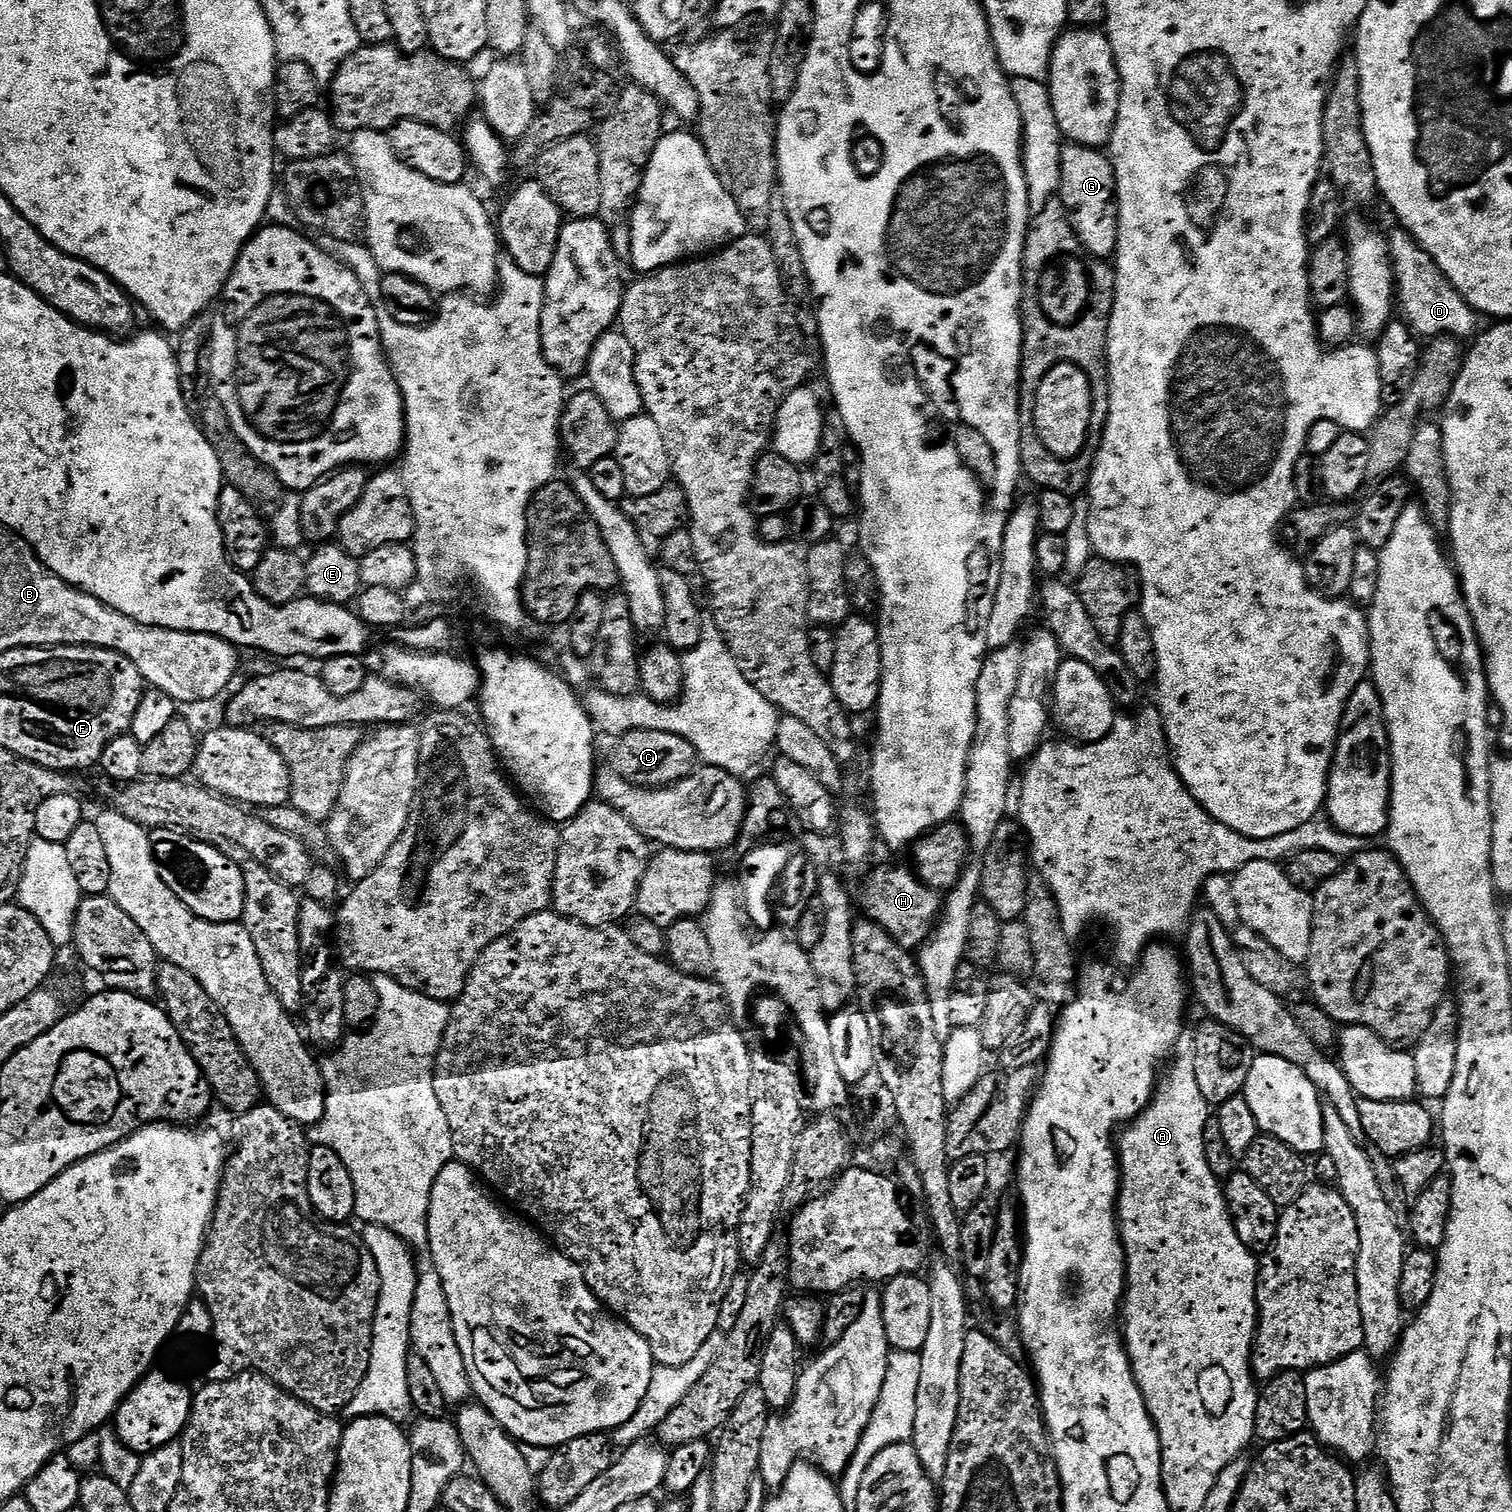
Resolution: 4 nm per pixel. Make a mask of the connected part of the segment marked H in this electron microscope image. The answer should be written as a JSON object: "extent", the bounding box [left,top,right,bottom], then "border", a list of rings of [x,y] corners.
{"extent":[860,864,942,950],"border":[[[884,864],[865,878],[864,885],[860,888],[860,904],[864,907],[863,915],[882,926],[882,930],[886,930],[886,934],[890,934],[890,938],[894,938],[894,942],[898,942],[900,948],[916,950],[928,941],[939,921],[942,896],[935,888],[922,883],[911,867],[895,868],[892,864]]]}

